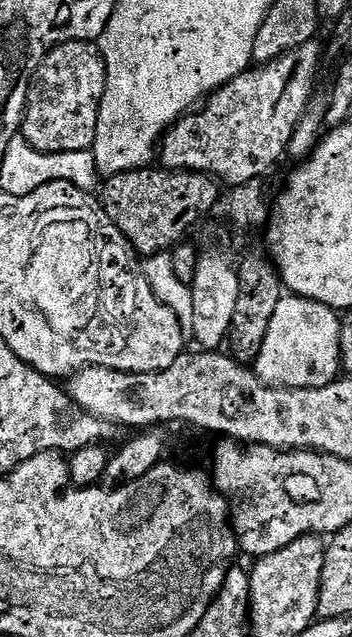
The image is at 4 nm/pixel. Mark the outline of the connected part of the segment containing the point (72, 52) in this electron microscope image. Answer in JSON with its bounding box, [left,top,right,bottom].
[20,40,106,152]

